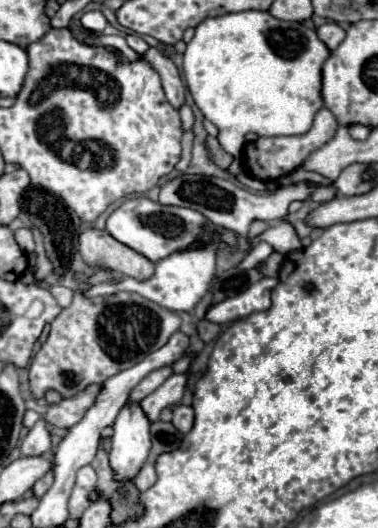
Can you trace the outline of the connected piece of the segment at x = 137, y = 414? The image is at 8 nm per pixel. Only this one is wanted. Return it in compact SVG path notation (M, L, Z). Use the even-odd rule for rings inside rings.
M127 402L121 408L115 424L115 444L109 452L111 468L117 480L131 480L141 470L151 448L151 422L139 402Z

